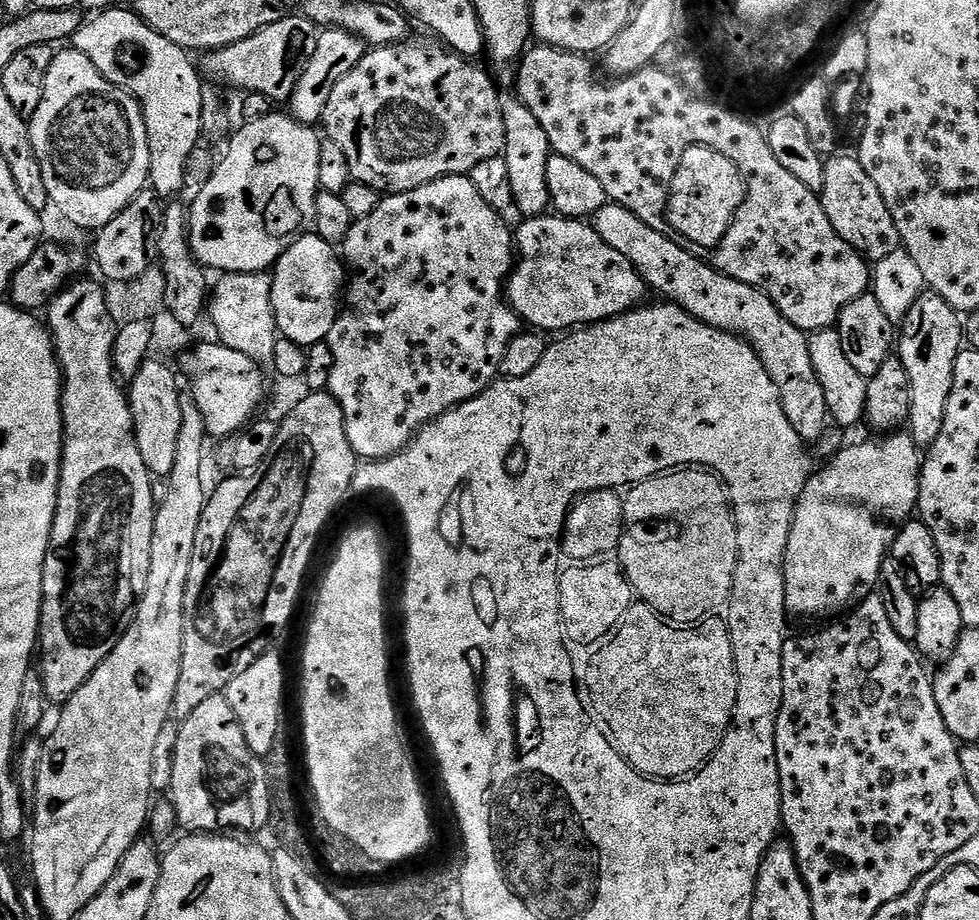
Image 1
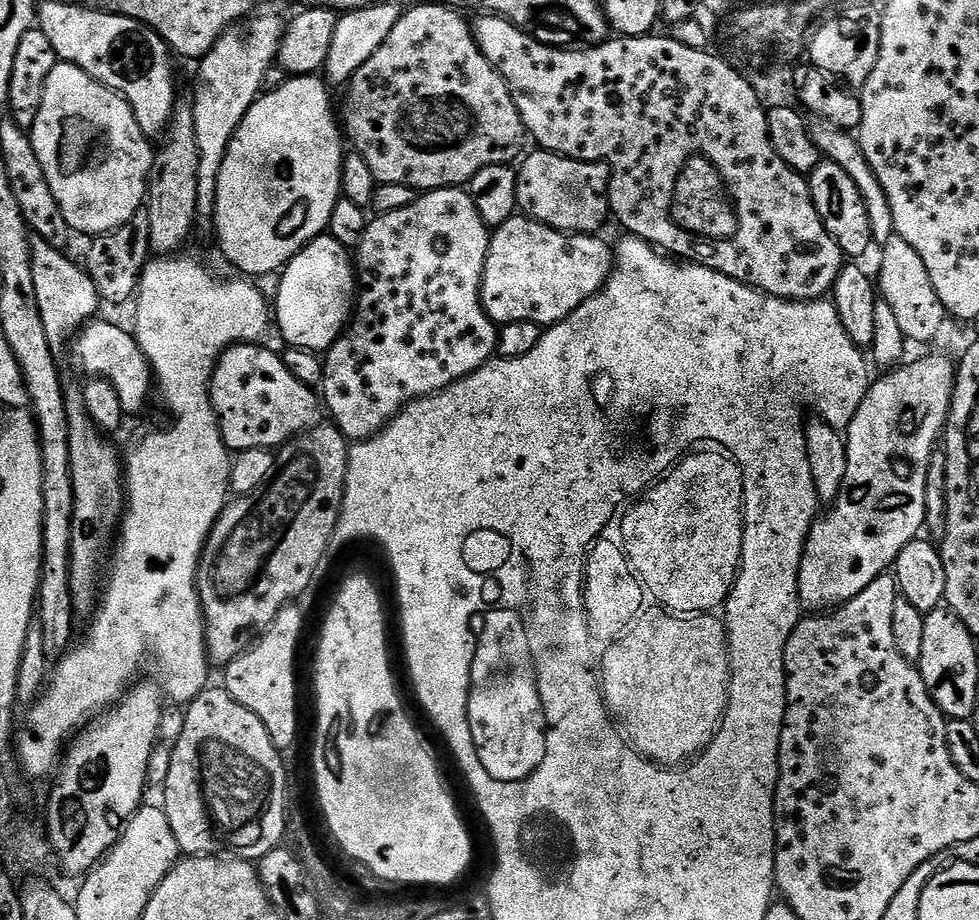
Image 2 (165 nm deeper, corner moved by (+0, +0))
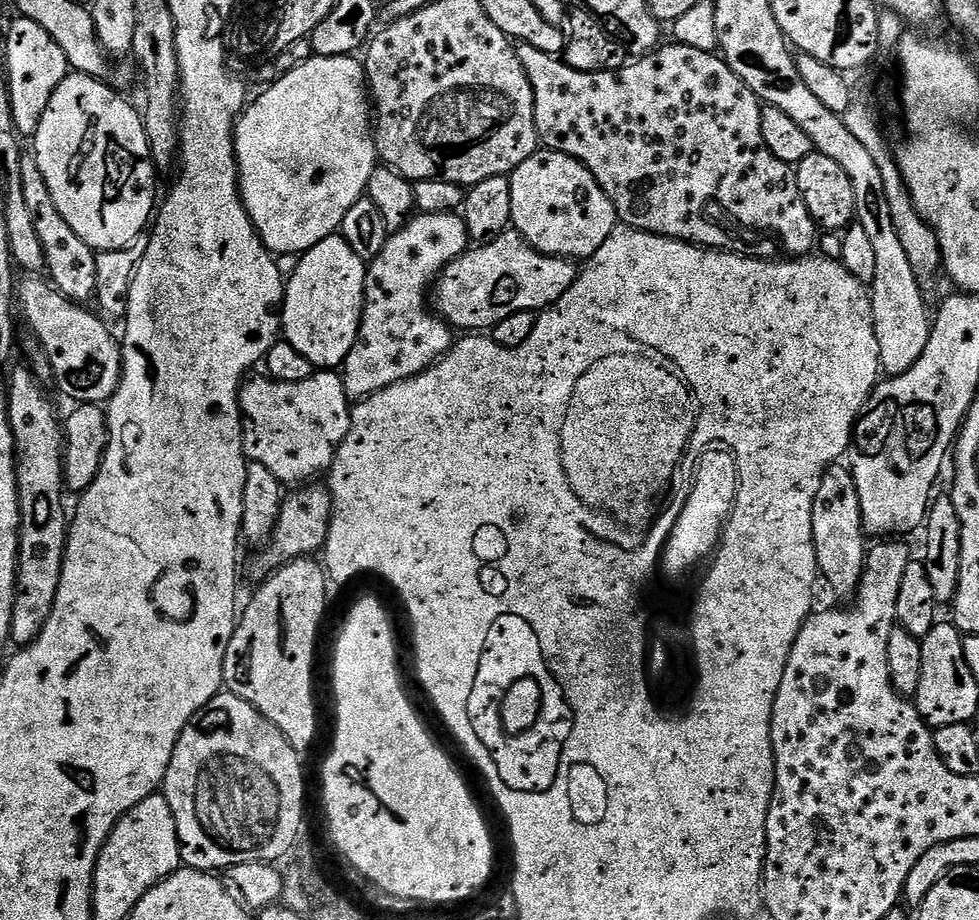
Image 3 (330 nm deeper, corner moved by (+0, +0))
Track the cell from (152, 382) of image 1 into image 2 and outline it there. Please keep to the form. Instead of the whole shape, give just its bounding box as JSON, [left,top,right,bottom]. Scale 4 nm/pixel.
[70,318,153,416]

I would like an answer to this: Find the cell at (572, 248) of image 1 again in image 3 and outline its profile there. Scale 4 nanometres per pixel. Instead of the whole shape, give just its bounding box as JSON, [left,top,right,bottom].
[434,230,578,330]

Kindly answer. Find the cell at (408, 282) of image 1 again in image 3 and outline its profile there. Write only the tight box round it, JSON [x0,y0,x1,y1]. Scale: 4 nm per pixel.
[342,212,469,402]

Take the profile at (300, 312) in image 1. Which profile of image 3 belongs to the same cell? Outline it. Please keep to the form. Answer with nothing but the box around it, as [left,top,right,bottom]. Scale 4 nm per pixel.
[280,234,367,369]

